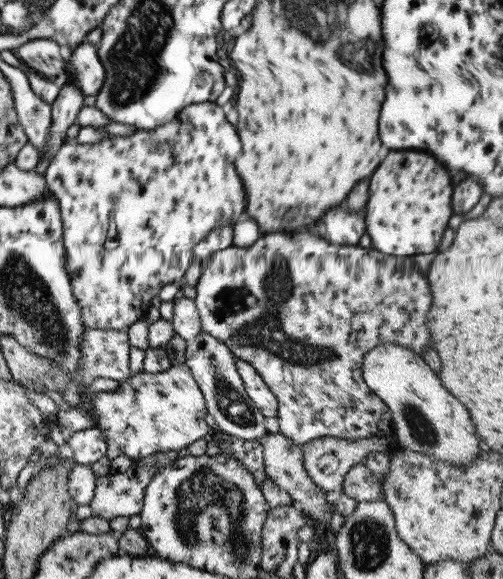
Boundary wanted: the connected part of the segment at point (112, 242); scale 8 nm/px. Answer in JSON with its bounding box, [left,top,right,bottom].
[43,101,245,331]

